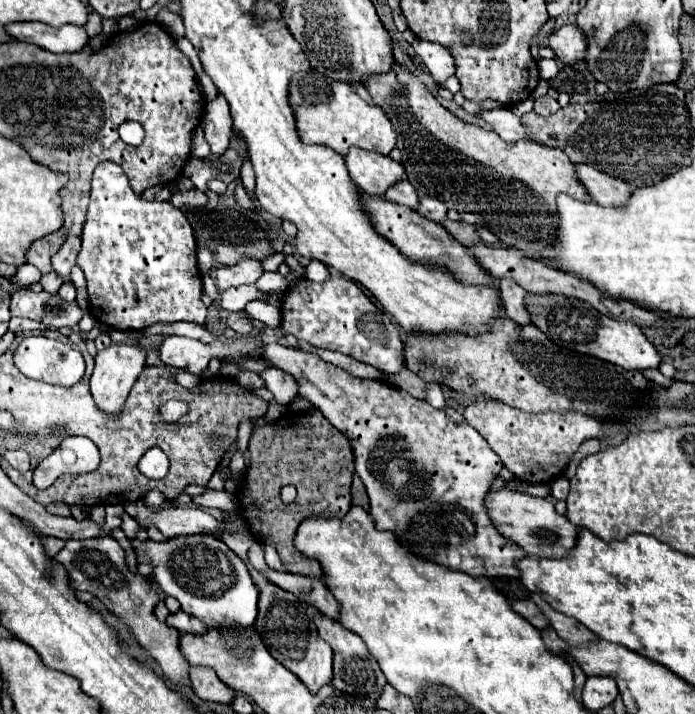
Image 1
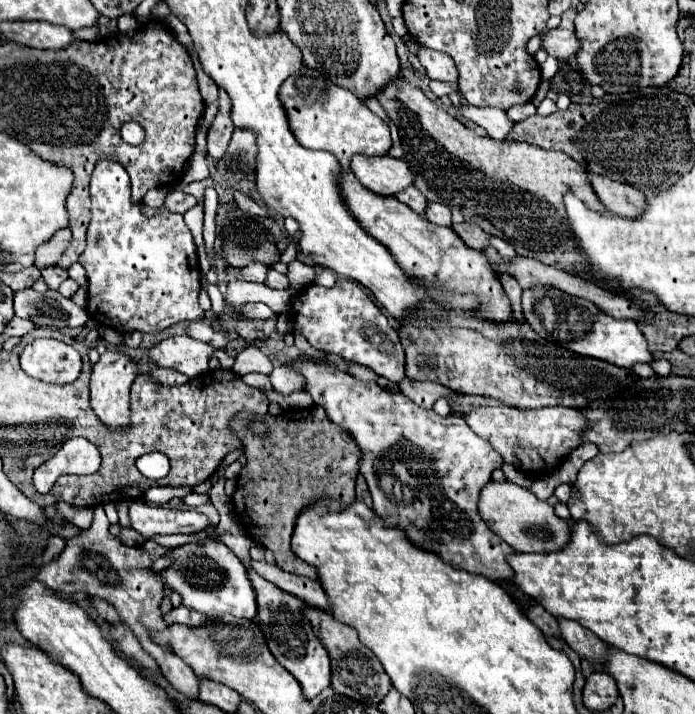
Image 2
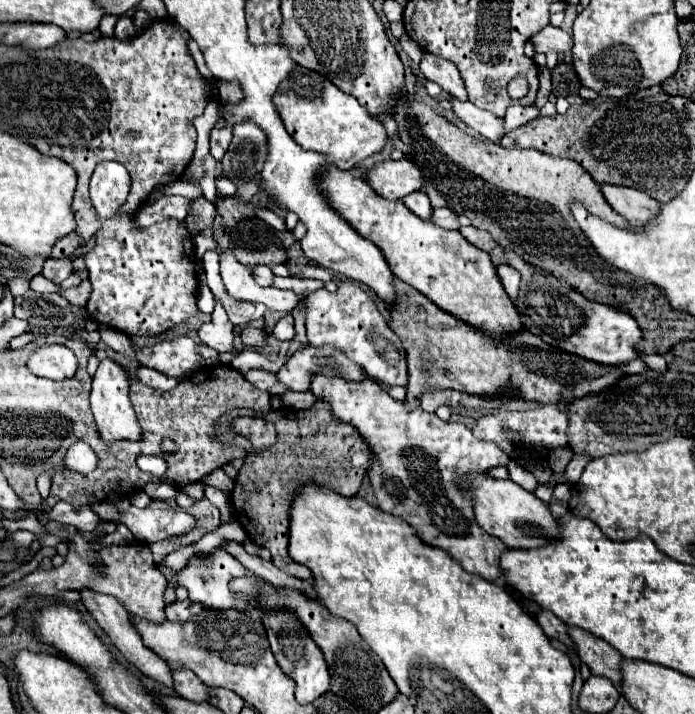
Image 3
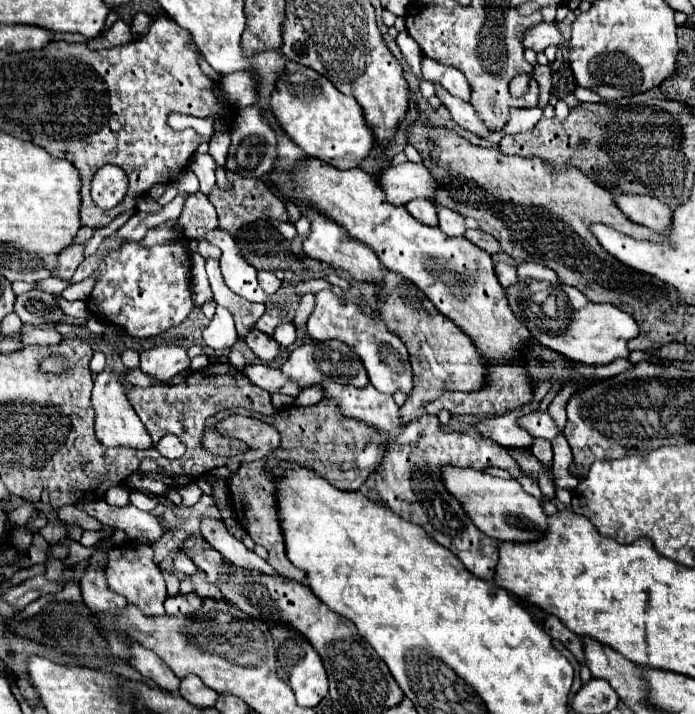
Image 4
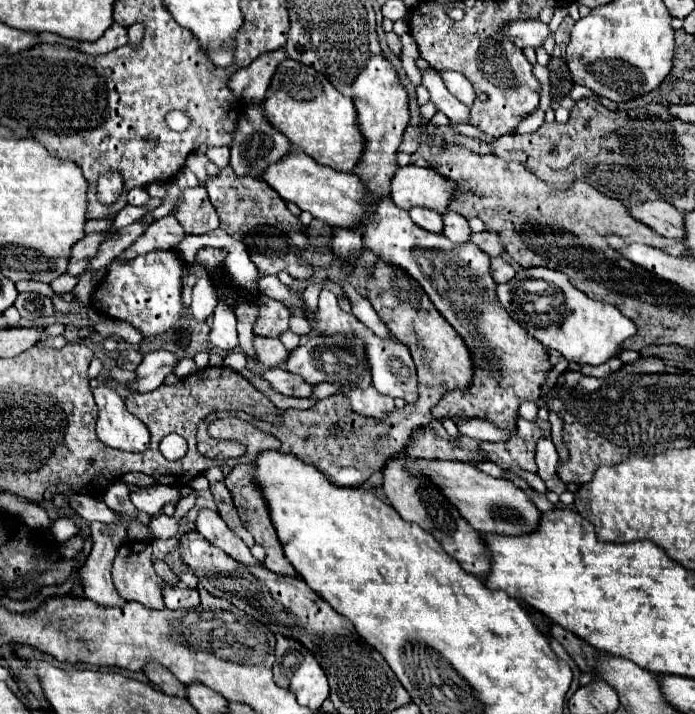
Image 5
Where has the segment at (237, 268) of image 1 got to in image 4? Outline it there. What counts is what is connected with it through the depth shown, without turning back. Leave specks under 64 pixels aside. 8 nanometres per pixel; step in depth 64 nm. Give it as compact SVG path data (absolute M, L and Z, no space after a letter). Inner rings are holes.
M258 270L258 282L260 282L260 288L266 292L276 292L282 286L282 282L270 270Z

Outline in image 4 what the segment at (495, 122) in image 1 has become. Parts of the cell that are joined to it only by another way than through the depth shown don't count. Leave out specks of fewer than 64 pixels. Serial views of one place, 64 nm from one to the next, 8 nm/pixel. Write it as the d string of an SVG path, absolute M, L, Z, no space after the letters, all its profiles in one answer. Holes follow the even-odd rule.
M436 84L436 96L440 96L442 104L448 106L454 122L460 124L462 128L466 128L466 130L470 130L470 132L474 132L478 136L486 136L486 134L492 132L492 130L486 128L486 124L480 120L480 116L476 116L470 102L462 102L460 98L452 98L440 84Z

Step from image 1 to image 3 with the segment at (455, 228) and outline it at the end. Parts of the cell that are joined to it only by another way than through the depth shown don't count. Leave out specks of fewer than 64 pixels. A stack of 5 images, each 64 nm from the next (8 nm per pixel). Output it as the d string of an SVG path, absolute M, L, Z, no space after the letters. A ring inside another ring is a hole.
M462 226L462 228L460 228L460 234L462 234L472 246L476 246L476 248L480 248L480 250L490 252L490 250L496 246L494 238L492 238L488 232L478 230L478 228L474 228L474 226Z

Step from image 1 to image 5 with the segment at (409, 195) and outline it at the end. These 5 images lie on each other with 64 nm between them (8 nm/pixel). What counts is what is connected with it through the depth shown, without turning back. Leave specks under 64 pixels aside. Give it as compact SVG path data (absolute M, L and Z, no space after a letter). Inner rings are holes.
M410 208L410 218L424 230L430 232L442 232L442 216L438 212L432 212L430 208Z

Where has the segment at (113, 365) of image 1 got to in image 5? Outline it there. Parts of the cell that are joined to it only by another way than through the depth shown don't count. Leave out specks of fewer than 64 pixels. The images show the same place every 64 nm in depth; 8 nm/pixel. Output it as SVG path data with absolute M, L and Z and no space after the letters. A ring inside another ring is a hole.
M106 382L94 388L94 402L98 406L96 434L110 446L128 452L144 452L150 444L148 428L126 410L120 394Z

